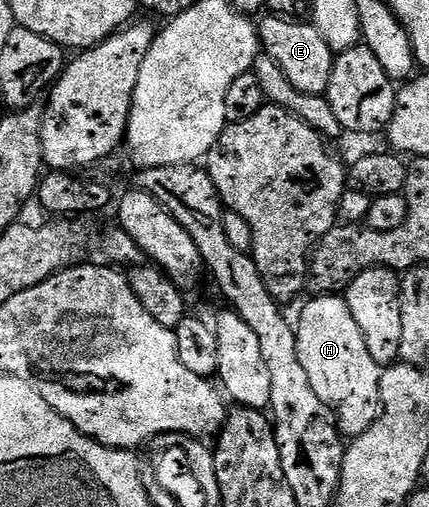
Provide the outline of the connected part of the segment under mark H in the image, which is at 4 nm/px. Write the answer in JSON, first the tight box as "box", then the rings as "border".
{"box":[295,294,382,439],"border":[[[322,294],[308,299],[310,302],[295,318],[297,331],[297,351],[299,364],[307,368],[307,380],[311,388],[315,388],[315,396],[327,404],[327,408],[337,420],[337,429],[350,439],[359,437],[367,428],[377,422],[381,414],[381,371],[382,367],[371,360],[371,352],[367,352],[367,340],[363,340],[363,332],[359,332],[359,324],[355,324],[355,316],[351,316],[351,308],[347,308],[344,297],[337,294]]]}

